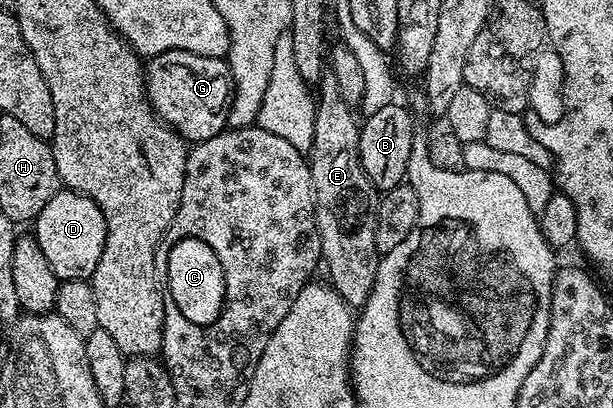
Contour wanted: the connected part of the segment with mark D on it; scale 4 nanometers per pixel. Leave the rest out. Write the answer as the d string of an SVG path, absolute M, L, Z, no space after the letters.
M61 191L48 200L42 207L42 211L34 218L34 238L42 255L46 257L46 263L50 265L50 271L54 275L66 281L75 281L91 274L101 255L101 247L104 245L105 227L102 211L88 197L82 193Z

